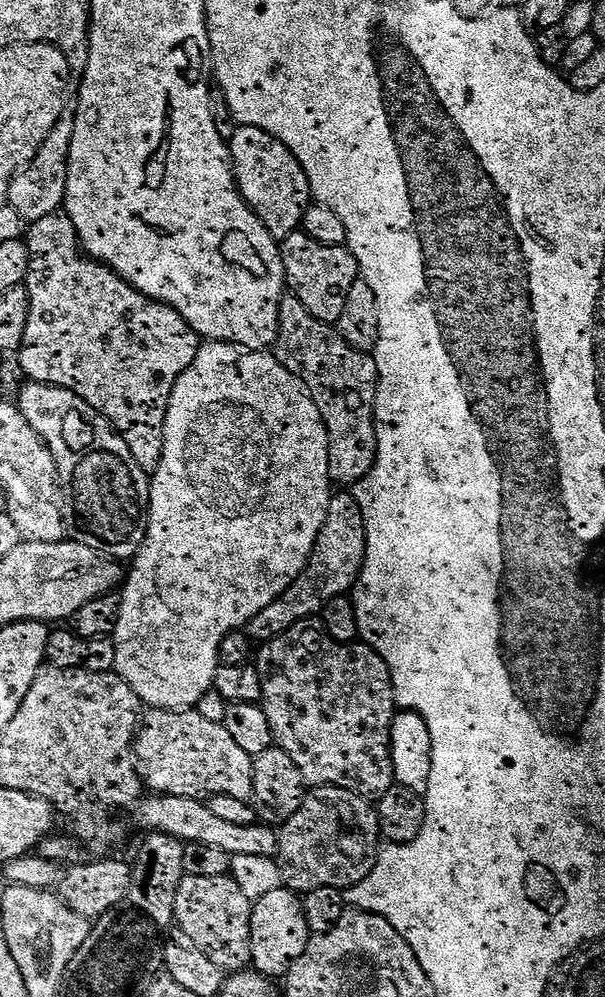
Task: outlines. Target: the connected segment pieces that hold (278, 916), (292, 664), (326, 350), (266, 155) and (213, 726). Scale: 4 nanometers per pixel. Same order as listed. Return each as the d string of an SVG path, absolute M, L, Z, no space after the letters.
M282 886L278 890L270 890L266 898L253 903L252 933L250 934L251 967L260 975L269 978L283 977L290 970L290 966L304 956L309 939L304 905L297 893L289 892Z
M308 622L296 624L288 632L283 632L280 636L275 636L273 640L261 643L259 645L260 653L258 651L255 653L254 666L258 670L262 684L260 698L266 718L270 722L273 741L283 752L290 754L290 758L294 758L305 785L345 788L351 792L357 792L357 794L365 798L379 798L394 787L390 730L392 729L392 720L395 718L398 709L396 706L396 695L392 689L392 675L383 658L373 648L369 648L367 644L363 642L339 644L337 640L328 639L327 632L319 627L316 627L317 629L311 628L312 626Z
M285 294L280 303L280 326L274 355L303 382L312 401L320 407L328 431L332 459L330 473L337 485L354 486L376 464L376 385L375 355L352 348L333 325L323 324L298 298Z
M240 126L235 130L232 140L230 136L230 151L232 173L240 188L240 197L251 206L269 234L277 242L283 242L303 225L304 211L314 200L306 170L302 170L291 150L266 130L258 130L254 126Z
M152 710L143 717L142 723L139 725L134 741L134 760L138 765L139 775L142 777L143 783L148 784L153 789L153 793L161 796L185 796L190 800L199 800L210 796L218 796L226 794L230 798L242 798L246 801L253 799L252 794L252 761L253 757L246 754L246 750L242 750L242 746L238 746L238 742L234 742L234 738L230 738L229 732L224 728L223 724L218 722L209 722L208 719L202 718L202 714L195 710Z

